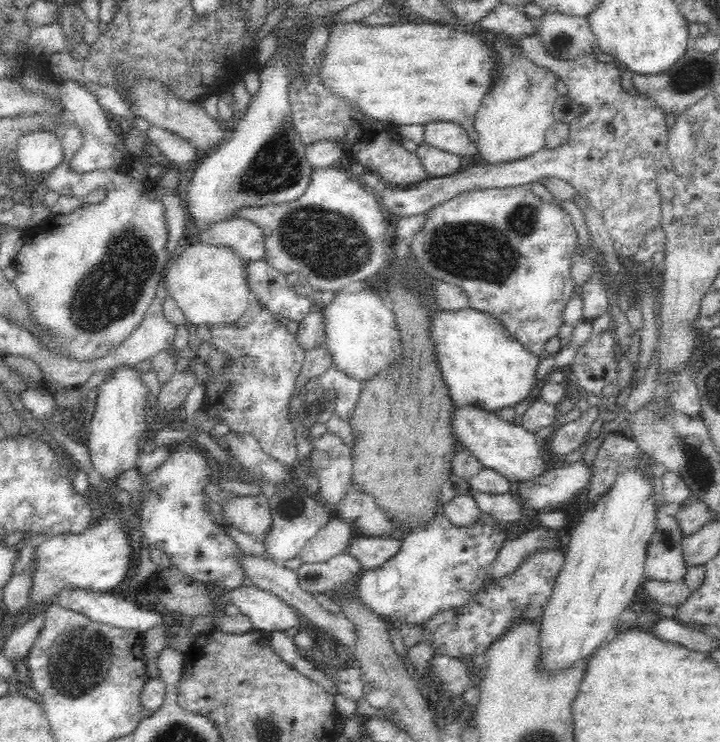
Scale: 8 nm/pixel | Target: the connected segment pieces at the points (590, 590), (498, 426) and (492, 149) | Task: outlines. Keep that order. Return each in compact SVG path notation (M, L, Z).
M638 448L634 464L617 474L614 482L586 508L572 528L570 543L564 547L565 562L542 616L542 631L537 638L544 667L563 669L574 661L592 656L600 644L614 634L617 618L632 604L638 586L644 584L646 552L656 532L658 506L662 504L661 478L656 474L650 452Z
M478 407L454 408L454 434L458 435L461 448L468 447L480 463L482 470L469 478L469 488L482 494L504 494L514 490L516 485L534 482L548 472L548 462L542 456L541 442L533 432L520 423L504 422L494 412Z
M495 35L492 43L498 51L499 80L482 102L474 122L477 150L484 165L515 162L545 148L546 131L555 122L553 108L559 97L552 71L534 64L512 40Z

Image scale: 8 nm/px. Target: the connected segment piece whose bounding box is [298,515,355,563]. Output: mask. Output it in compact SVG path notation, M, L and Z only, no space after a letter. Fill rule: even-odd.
M337 515L331 519L299 550L304 563L320 563L347 551L355 534L348 521Z

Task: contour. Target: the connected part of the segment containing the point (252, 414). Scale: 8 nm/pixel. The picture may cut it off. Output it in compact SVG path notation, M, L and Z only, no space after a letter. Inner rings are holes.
M252 299L248 310L231 323L218 323L210 327L211 346L222 356L222 370L211 370L206 359L198 354L190 353L175 362L175 373L192 373L195 382L203 388L204 402L201 407L206 422L226 424L231 432L238 435L250 435L257 440L262 450L280 463L291 466L296 462L296 426L290 420L290 400L296 397L295 386L298 374L303 366L304 347L296 339L293 326L274 315L270 308L261 301Z

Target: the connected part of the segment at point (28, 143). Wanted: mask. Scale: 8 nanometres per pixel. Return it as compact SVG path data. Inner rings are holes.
M36 130L26 132L16 141L16 166L22 173L39 177L62 162L63 151L58 137L53 132Z

